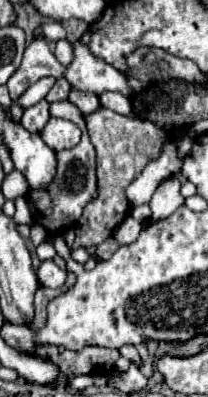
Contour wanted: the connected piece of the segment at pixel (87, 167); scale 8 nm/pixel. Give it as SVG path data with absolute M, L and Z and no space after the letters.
M70 100L52 102L50 104L50 116L74 122L82 130L82 140L80 140L80 144L76 144L70 150L56 152L56 160L58 160L56 176L52 178L52 182L46 188L30 190L26 194L26 200L28 200L28 206L30 206L30 214L34 216L34 224L44 226L50 232L50 236L62 236L62 232L72 228L72 224L80 218L82 208L96 194L96 150L94 150L94 146L92 146L92 142L88 138L86 120L84 120L82 112Z

